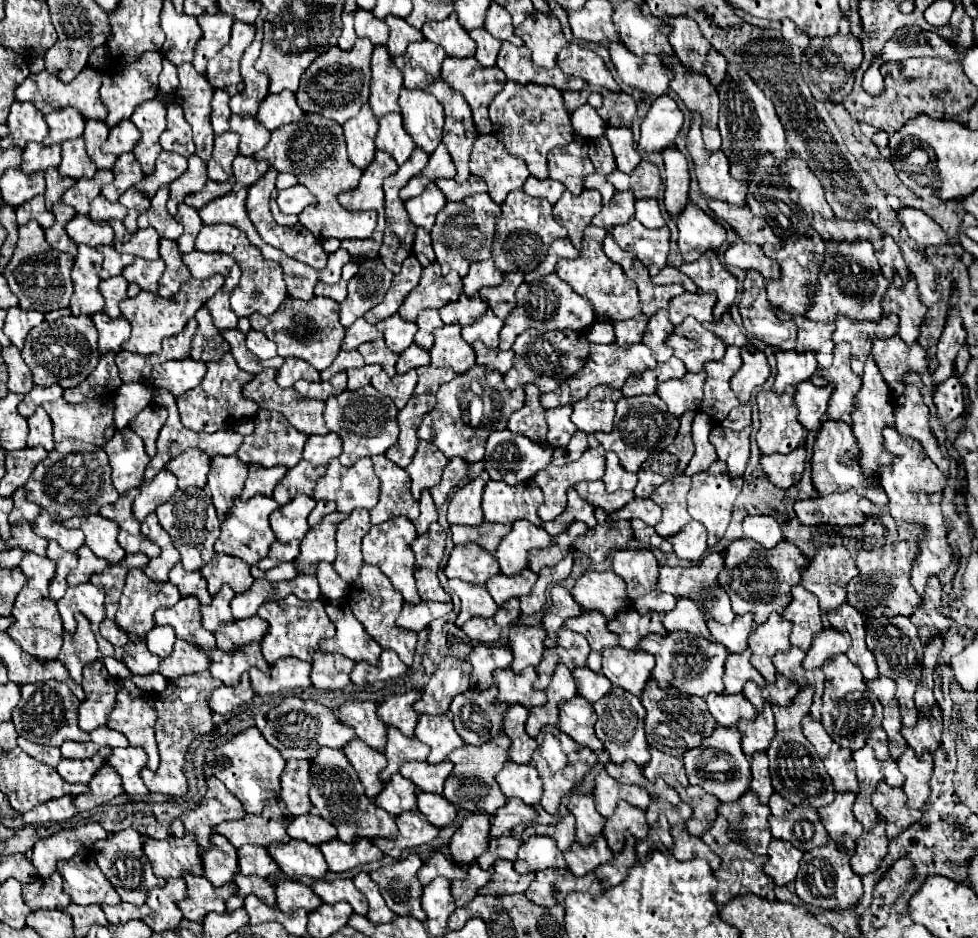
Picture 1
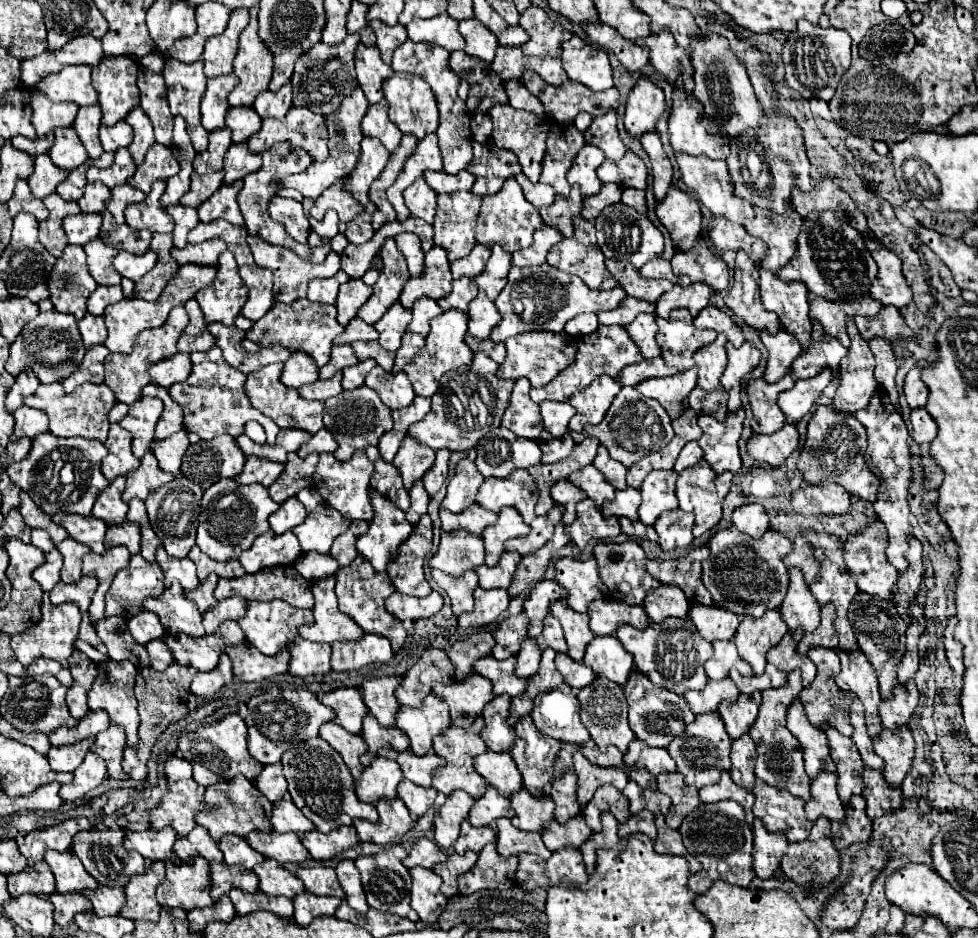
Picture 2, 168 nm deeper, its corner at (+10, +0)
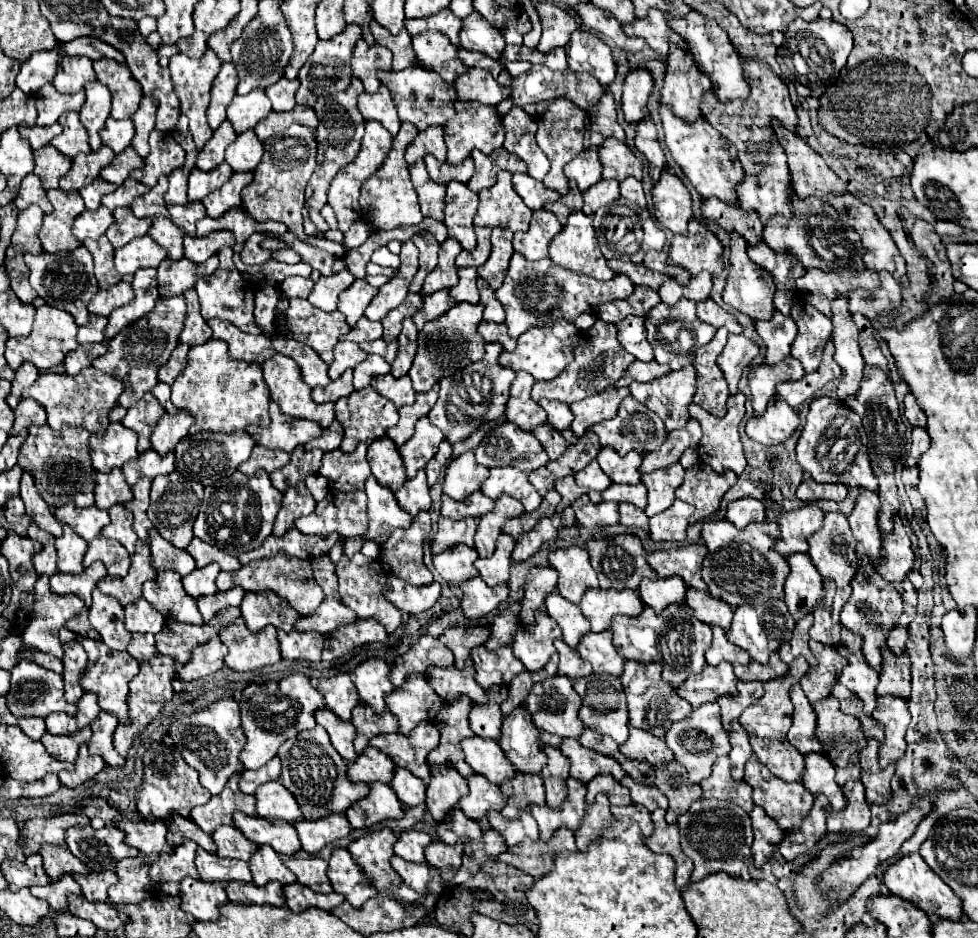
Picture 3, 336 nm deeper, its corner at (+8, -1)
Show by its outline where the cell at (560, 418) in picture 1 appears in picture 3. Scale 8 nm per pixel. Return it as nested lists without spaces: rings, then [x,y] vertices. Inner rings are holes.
[[[540,400],[538,404],[546,410],[546,414],[548,414],[548,424],[550,424],[552,428],[556,428],[558,432],[570,428],[570,422],[574,420],[574,416],[572,416],[568,404],[564,404],[564,402],[554,402],[554,400]]]

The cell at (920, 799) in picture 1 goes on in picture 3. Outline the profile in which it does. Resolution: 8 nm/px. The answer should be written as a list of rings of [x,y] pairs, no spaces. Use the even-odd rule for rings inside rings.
[[[882,696],[878,698],[878,706],[872,712],[876,722],[884,724],[884,744],[880,746],[880,766],[886,768],[888,764],[898,762],[906,754],[906,730],[910,726],[910,712],[908,704],[896,696]]]

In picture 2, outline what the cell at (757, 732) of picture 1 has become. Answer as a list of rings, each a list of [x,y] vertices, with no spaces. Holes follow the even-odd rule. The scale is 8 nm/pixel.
[[[758,691],[750,693],[750,695],[742,695],[738,697],[738,701],[734,703],[720,703],[718,707],[718,713],[722,715],[724,723],[726,723],[726,731],[732,739],[748,733],[752,721],[756,719],[756,713],[758,713],[758,705],[760,705],[762,697]]]

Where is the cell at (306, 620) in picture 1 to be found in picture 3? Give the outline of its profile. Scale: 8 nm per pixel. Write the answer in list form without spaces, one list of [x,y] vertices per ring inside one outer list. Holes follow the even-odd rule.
[[[246,592],[242,604],[242,618],[250,632],[258,632],[268,624],[282,628],[286,632],[294,630],[294,622],[298,622],[300,614],[294,612],[286,600],[278,598],[274,592]]]

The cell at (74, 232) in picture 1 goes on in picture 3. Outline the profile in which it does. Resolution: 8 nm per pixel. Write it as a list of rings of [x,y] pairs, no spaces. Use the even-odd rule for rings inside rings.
[[[100,206],[98,210],[86,210],[82,212],[76,220],[74,220],[74,226],[72,226],[72,234],[82,242],[86,238],[100,238],[106,228],[114,222],[112,218],[112,212],[106,208],[106,206]]]

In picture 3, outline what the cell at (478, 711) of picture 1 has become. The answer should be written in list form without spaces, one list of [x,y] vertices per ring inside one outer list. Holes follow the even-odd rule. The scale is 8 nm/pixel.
[[[466,660],[466,666],[462,670],[450,666],[450,668],[430,668],[428,682],[436,690],[440,698],[446,702],[452,702],[458,696],[468,696],[474,704],[482,706],[488,702],[486,690],[476,682],[474,678],[474,666],[472,660]]]

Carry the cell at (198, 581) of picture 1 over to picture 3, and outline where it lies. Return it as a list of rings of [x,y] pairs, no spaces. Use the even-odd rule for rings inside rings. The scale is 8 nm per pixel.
[[[152,530],[150,534],[150,550],[152,550],[156,570],[174,570],[184,578],[186,574],[190,574],[196,568],[194,558],[186,550],[174,548],[156,530]]]

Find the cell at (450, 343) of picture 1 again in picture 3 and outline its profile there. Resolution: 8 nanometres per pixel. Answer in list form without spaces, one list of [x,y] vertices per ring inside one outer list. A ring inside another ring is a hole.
[[[460,302],[452,306],[442,318],[426,322],[422,332],[418,334],[418,354],[408,372],[416,392],[430,390],[434,384],[438,384],[440,378],[454,376],[484,356],[484,340],[476,330],[478,324],[482,322],[482,310],[484,310],[482,304]]]

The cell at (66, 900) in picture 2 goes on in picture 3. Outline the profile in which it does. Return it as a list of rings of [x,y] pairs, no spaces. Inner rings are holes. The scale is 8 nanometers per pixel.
[[[64,874],[60,880],[56,882],[50,882],[46,886],[34,886],[30,888],[30,892],[36,896],[36,898],[42,898],[50,904],[50,908],[58,914],[64,914],[68,912],[68,896],[70,894],[82,894],[80,892],[80,886],[74,882],[72,876]]]

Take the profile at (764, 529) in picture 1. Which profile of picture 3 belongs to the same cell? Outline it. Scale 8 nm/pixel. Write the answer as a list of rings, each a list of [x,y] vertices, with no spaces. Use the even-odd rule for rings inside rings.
[[[736,500],[728,506],[728,514],[726,518],[742,528],[742,526],[748,526],[750,522],[762,522],[766,516],[764,516],[764,504],[758,502],[758,500]]]

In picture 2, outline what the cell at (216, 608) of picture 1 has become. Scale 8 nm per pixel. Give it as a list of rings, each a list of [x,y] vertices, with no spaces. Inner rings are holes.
[[[212,573],[212,575],[208,575],[208,579],[206,579],[204,583],[200,583],[196,589],[186,591],[186,597],[192,599],[192,601],[198,605],[200,613],[204,613],[206,609],[210,609],[210,607],[216,603],[216,599],[214,599],[214,587],[216,587],[216,583],[218,583],[218,575]]]

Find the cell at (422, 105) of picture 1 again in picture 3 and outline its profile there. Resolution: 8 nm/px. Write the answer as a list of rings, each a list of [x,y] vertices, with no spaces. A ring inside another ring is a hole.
[[[410,66],[400,72],[394,72],[394,70],[380,72],[378,78],[392,92],[392,100],[398,108],[398,116],[402,122],[410,122],[418,130],[426,130],[428,126],[444,126],[454,116],[454,108],[452,108],[456,100],[454,86],[446,84],[436,72],[424,70],[420,66]]]

